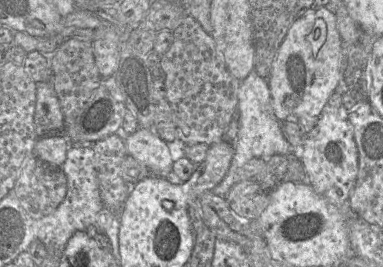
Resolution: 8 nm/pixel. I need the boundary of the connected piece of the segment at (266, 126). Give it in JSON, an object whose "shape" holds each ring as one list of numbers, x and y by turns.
{"shape":[[255,70,239,83,238,89,238,133,233,145,234,153,230,167,212,190,216,195,226,196,231,187,239,182,240,169,252,158,267,159,274,154,295,155,295,148,286,140,281,129,281,122,275,116,270,88,267,79,260,77]]}

